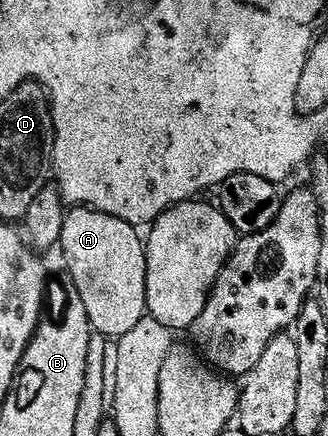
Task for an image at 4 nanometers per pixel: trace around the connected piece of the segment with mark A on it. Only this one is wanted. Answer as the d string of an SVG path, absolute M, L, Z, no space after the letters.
M77 206L66 213L58 242L59 250L63 252L63 262L75 286L74 293L85 304L93 330L98 335L113 340L131 332L147 314L145 249L144 241L142 237L139 238L137 232L138 229L134 225L123 219Z

